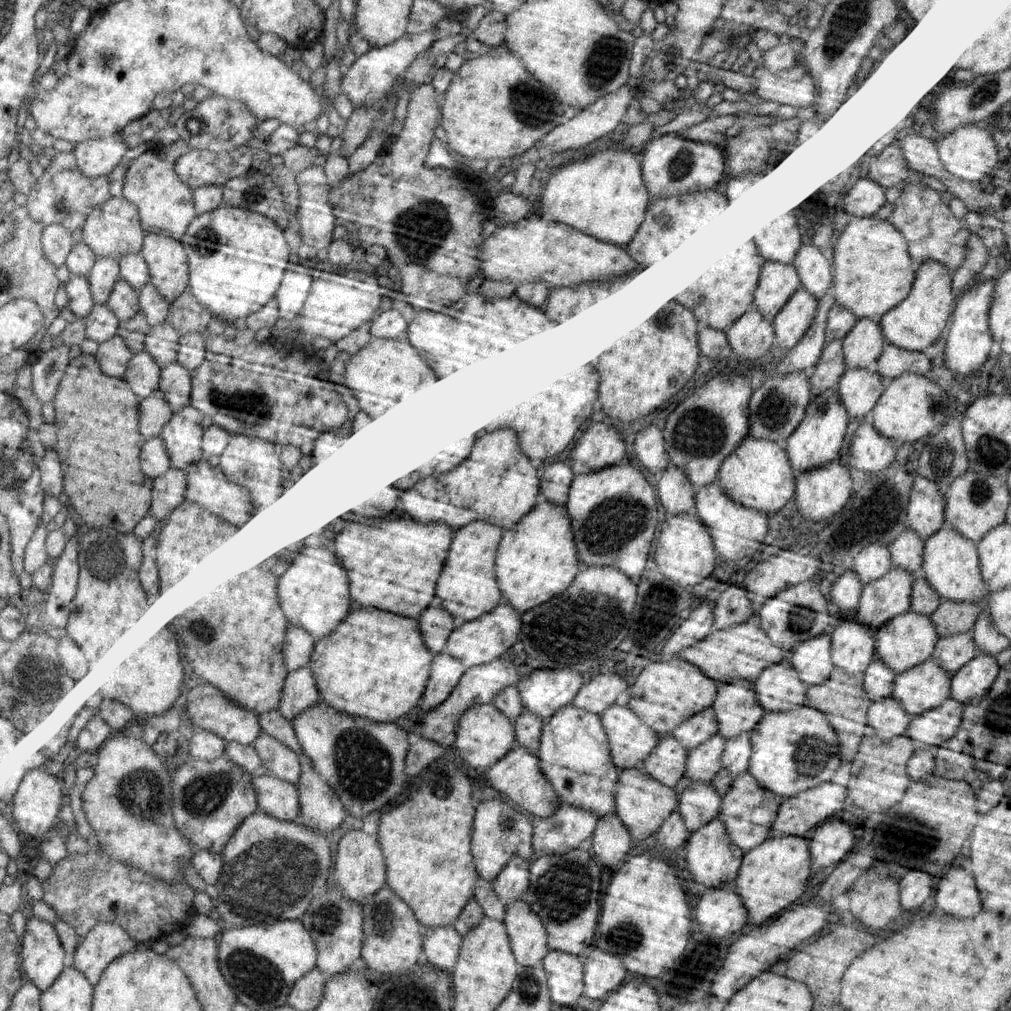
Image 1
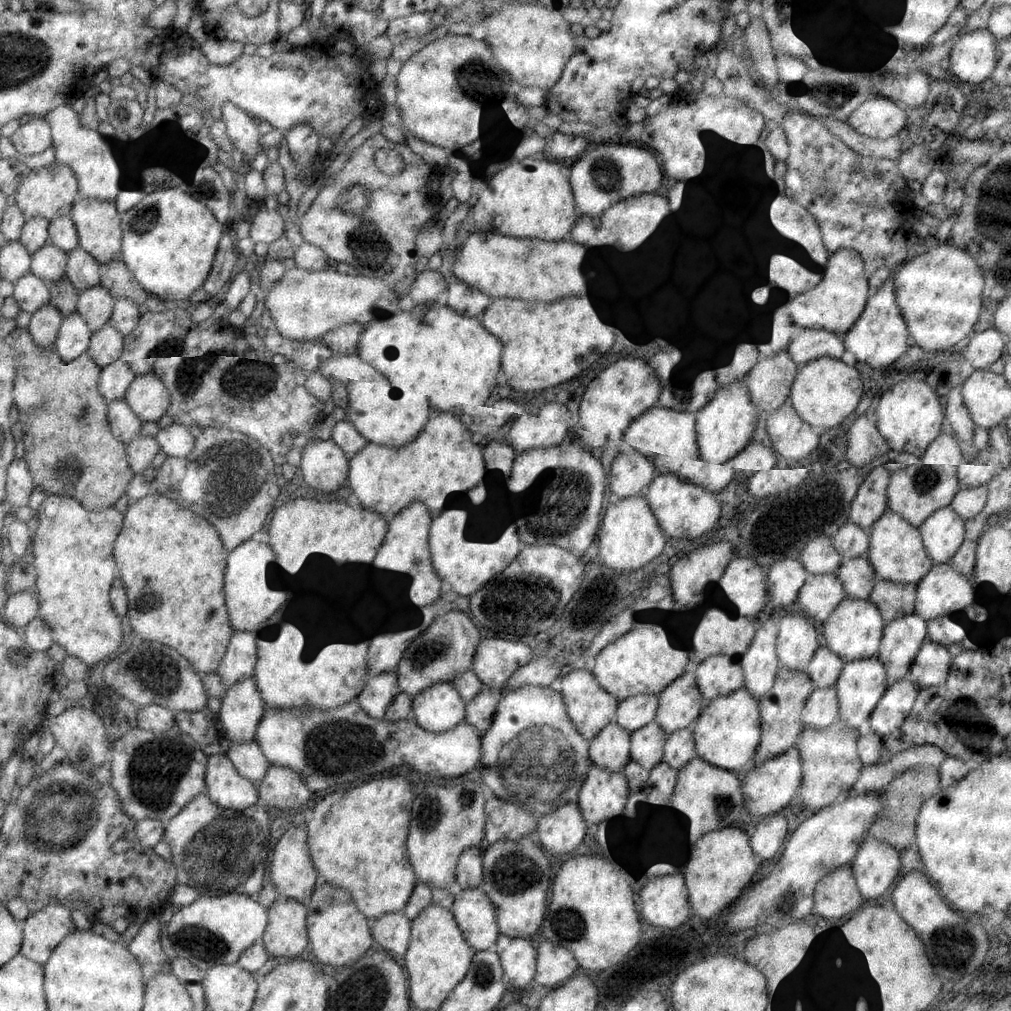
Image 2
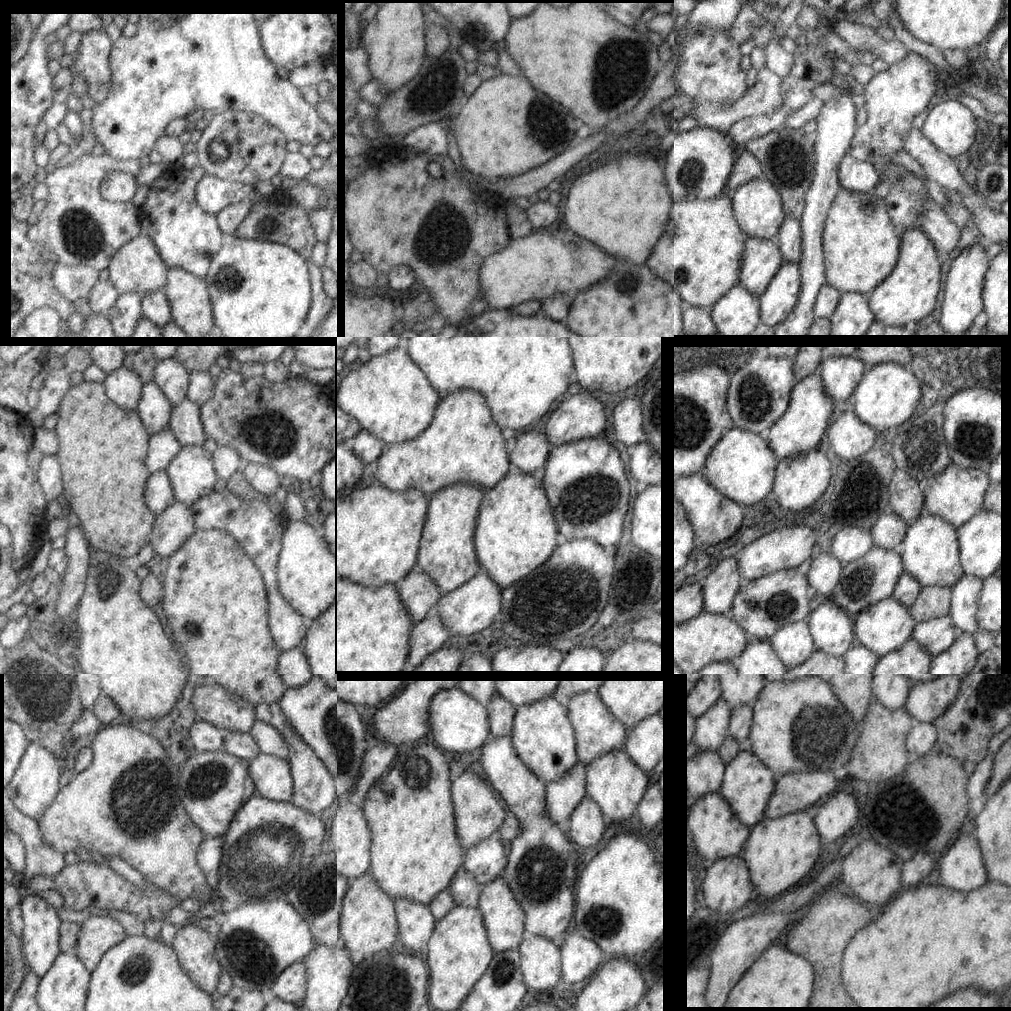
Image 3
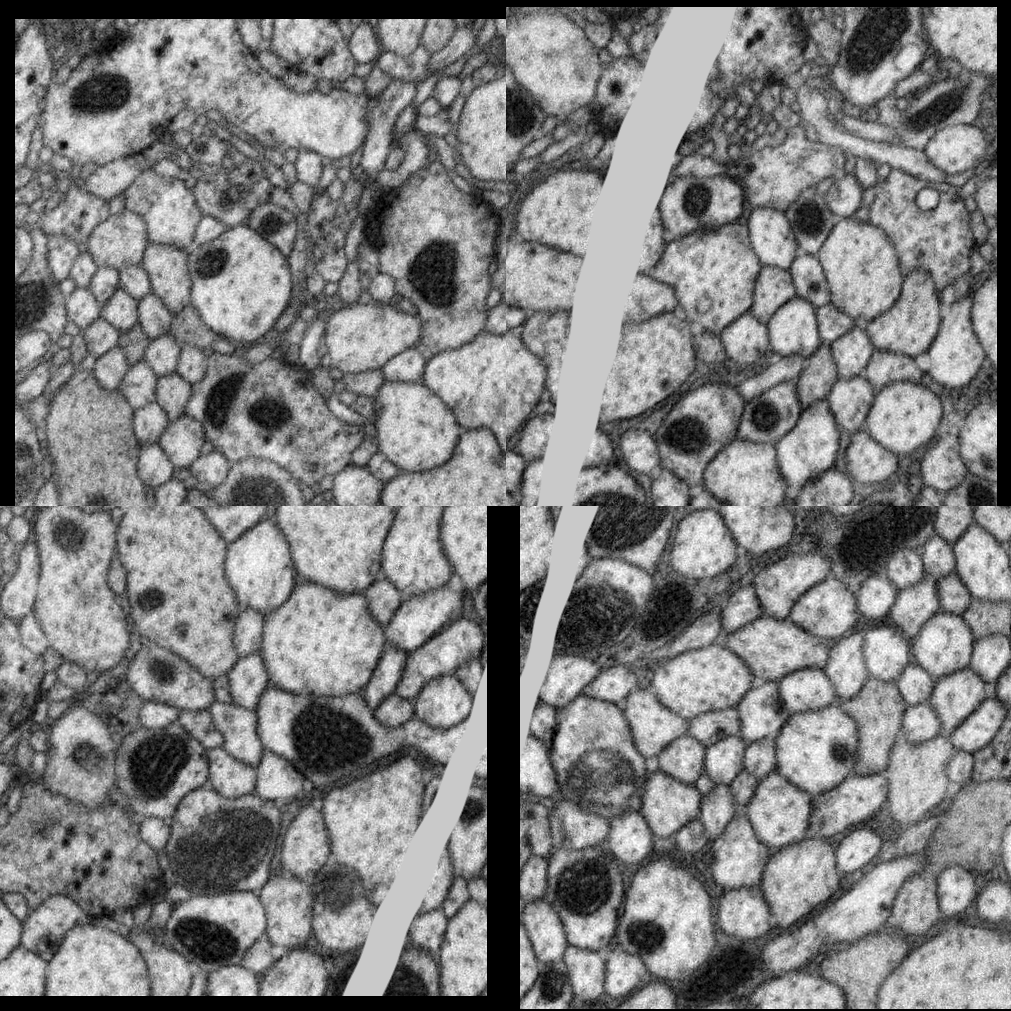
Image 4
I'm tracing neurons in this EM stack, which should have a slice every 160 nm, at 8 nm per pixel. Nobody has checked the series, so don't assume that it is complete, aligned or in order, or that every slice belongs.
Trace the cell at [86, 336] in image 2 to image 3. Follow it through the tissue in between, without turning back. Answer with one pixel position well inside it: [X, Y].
[152, 408]

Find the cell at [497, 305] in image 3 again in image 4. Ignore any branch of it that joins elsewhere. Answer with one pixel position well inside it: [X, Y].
[524, 275]

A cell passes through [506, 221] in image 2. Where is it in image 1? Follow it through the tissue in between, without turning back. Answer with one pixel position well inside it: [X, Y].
[604, 196]

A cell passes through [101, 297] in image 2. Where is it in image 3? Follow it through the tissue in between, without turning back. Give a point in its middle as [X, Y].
[172, 379]

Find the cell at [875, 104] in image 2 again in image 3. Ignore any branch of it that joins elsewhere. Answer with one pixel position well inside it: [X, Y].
[950, 127]

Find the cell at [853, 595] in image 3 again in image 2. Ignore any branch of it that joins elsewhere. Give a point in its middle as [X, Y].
[821, 593]

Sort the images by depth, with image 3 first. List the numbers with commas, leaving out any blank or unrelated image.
3, 1, 4, 2

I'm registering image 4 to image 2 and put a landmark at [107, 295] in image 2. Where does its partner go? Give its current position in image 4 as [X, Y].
[175, 330]

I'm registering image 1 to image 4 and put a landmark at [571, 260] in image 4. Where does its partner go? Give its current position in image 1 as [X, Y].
[598, 247]

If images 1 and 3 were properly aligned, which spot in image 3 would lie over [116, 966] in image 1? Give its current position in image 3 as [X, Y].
[113, 957]

